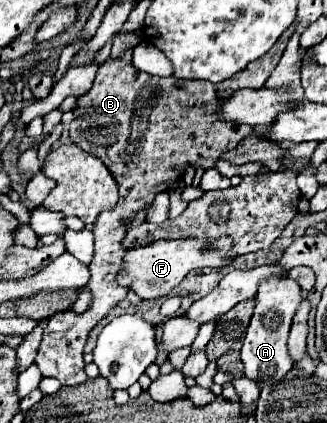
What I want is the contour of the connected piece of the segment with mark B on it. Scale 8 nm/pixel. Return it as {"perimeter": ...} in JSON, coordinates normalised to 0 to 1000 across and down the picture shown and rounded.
{"perimeter":[[[899,64],[862,78],[850,102],[838,102],[813,130],[765,149],[752,163],[740,163],[740,173],[667,196],[661,206],[630,191],[563,191],[434,173],[404,154],[404,116],[379,121],[361,139],[324,139],[300,163],[287,210],[275,210],[263,225],[245,225],[239,248],[220,258],[226,286],[214,291],[214,329],[251,357],[312,376],[312,385],[361,423],[367,470],[343,499],[318,499],[287,527],[287,617],[269,626],[281,660],[263,674],[263,683],[281,693],[275,726],[257,740],[183,735],[135,764],[135,797],[110,839],[110,863],[135,891],[165,891],[190,910],[245,910],[269,896],[257,882],[251,835],[269,787],[391,693],[391,678],[367,678],[355,669],[355,641],[367,636],[385,593],[367,579],[385,556],[373,527],[465,480],[477,456],[514,452],[532,433],[544,433],[575,395],[654,395],[691,352],[703,357],[728,348],[728,338],[777,310],[765,296],[661,281],[661,272],[642,267],[642,253],[661,253],[648,248],[661,243],[648,234],[661,234],[661,210],[667,220],[679,215],[685,229],[746,206],[795,210],[856,144],[893,73]]]}

